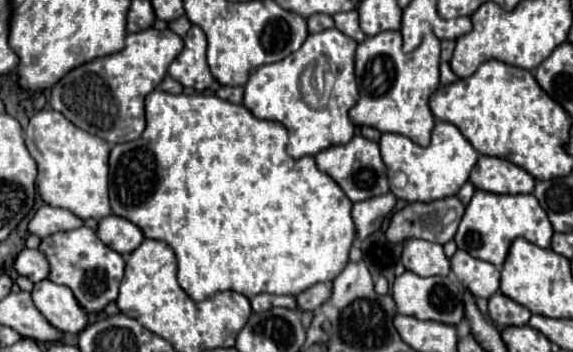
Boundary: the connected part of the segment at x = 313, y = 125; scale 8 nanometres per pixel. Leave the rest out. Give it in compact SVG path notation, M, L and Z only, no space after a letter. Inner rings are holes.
M325 29L321 33L311 33L299 51L291 53L289 57L257 67L249 81L245 83L245 99L243 105L259 119L279 121L289 131L289 145L287 153L295 159L303 155L317 155L321 149L329 149L333 145L345 145L351 141L355 125L351 123L347 111L355 105L357 81L355 81L355 51L357 41L343 35L339 29ZM307 67L313 67L315 75L315 89L319 93L321 105L315 109L301 99L301 75ZM327 71L333 73L333 89L327 89L325 75Z

